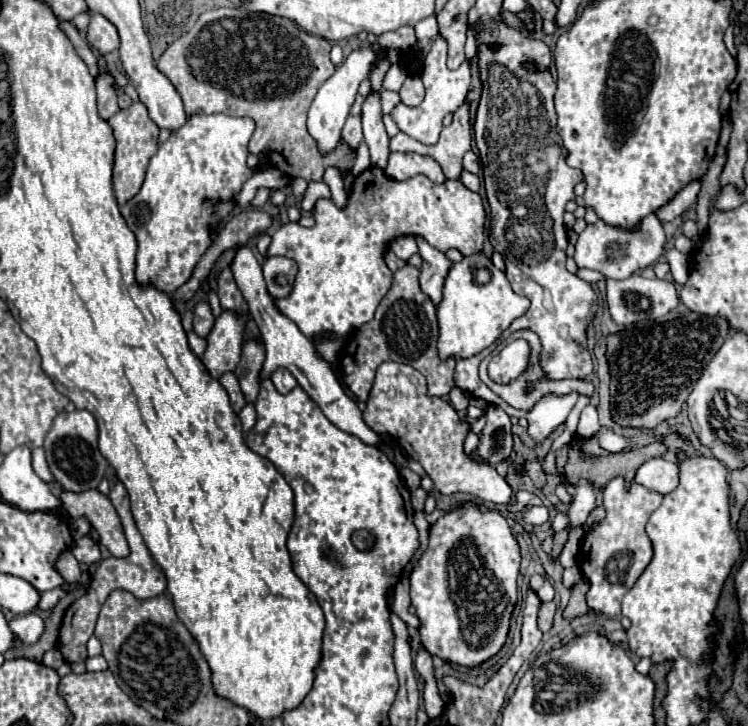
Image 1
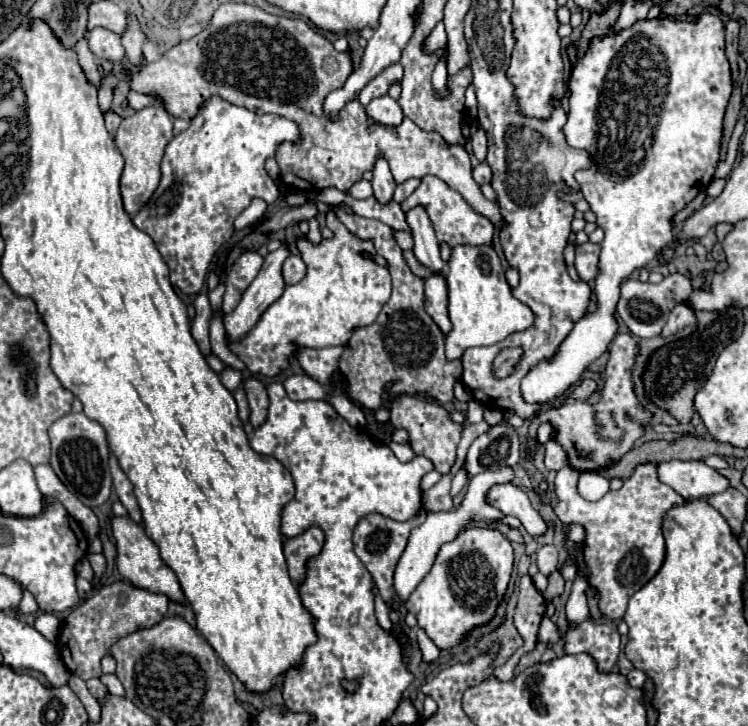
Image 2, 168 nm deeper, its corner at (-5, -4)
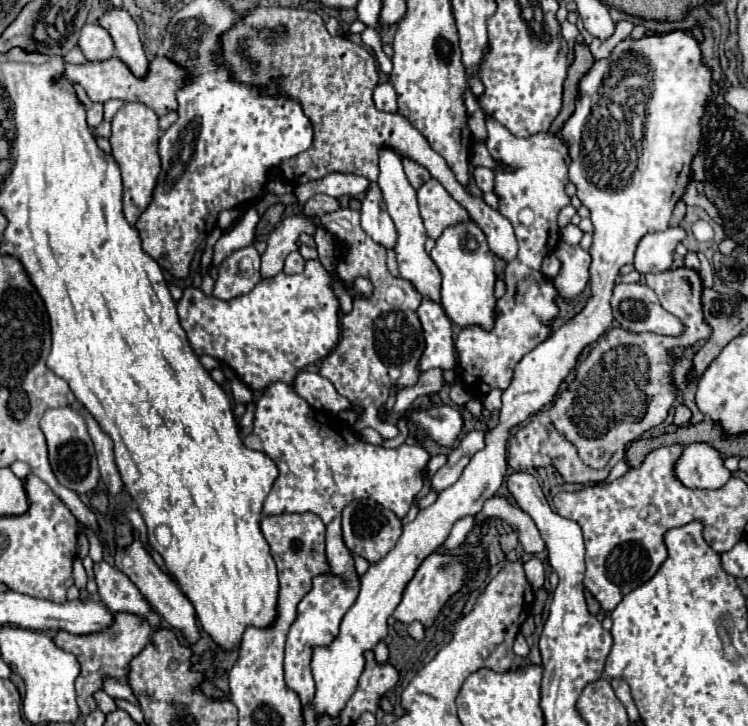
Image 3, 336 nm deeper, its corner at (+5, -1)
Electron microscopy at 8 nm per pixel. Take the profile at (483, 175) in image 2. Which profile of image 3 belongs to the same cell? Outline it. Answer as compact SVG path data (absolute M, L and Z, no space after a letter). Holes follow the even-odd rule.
M478 166L474 170L474 180L476 180L476 184L482 192L490 192L492 186L494 186L494 172L490 168L480 168Z

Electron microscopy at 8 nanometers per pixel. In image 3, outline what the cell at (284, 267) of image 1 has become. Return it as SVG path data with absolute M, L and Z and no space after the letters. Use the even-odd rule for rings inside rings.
M292 252L286 256L286 262L284 262L284 274L298 274L304 270L304 258L300 256L300 252Z

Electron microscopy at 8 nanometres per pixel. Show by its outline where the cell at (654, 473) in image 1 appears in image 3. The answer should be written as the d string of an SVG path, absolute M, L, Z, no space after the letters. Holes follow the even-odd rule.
M688 444L674 464L676 478L692 490L720 488L730 480L722 456L708 444Z

